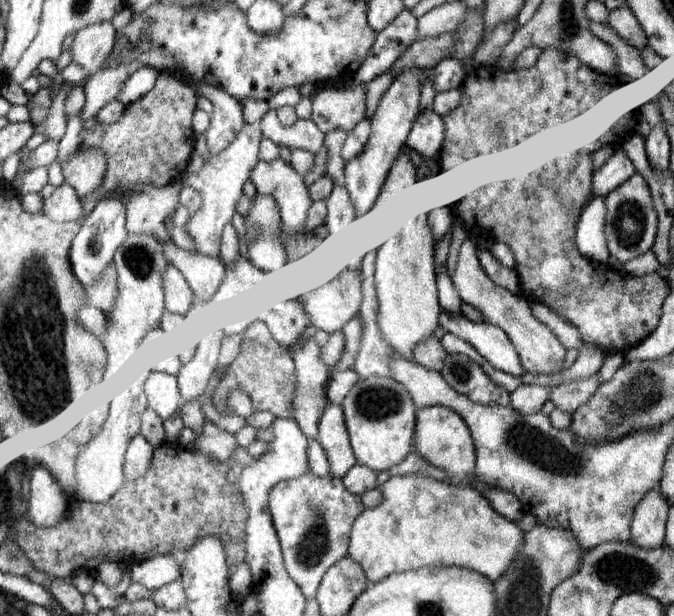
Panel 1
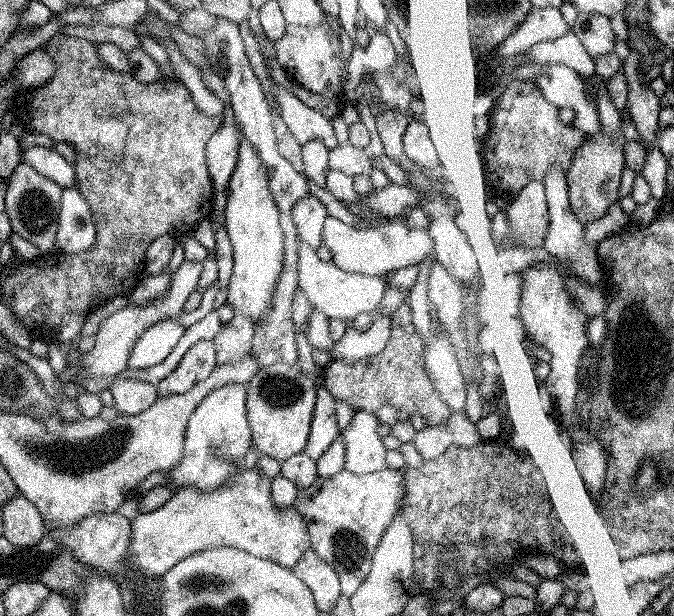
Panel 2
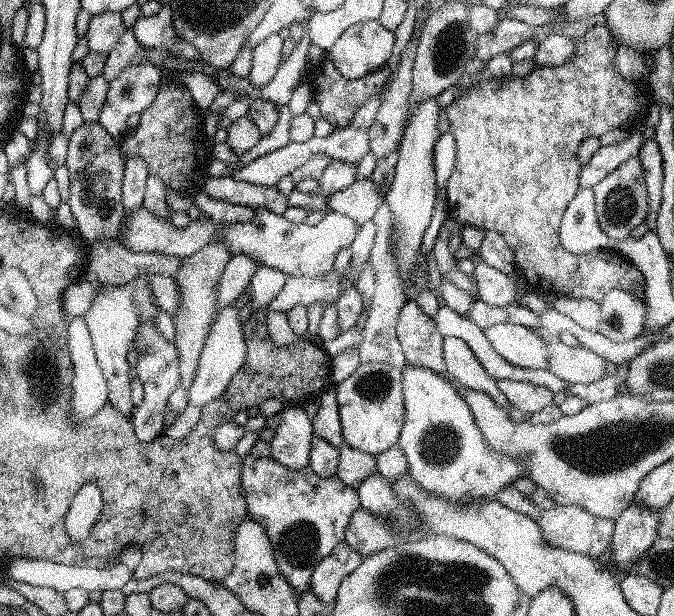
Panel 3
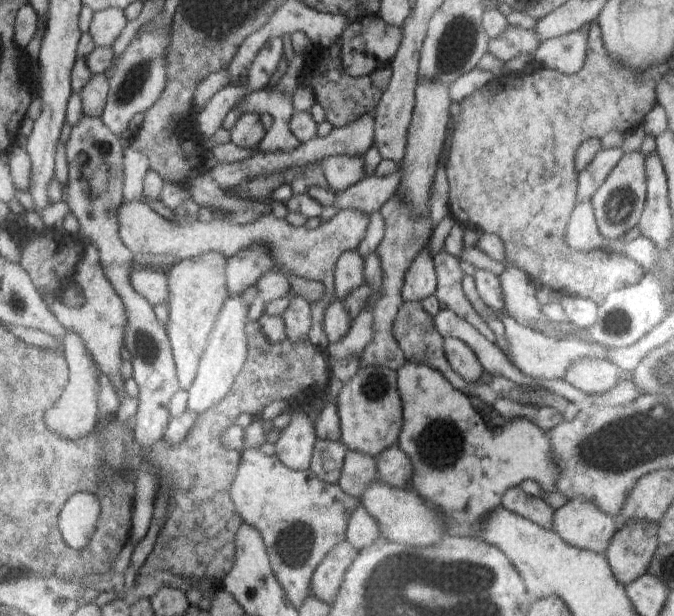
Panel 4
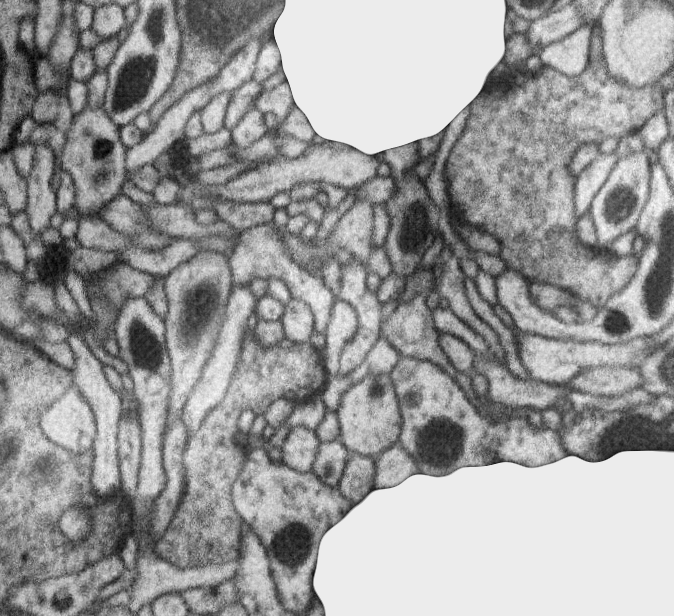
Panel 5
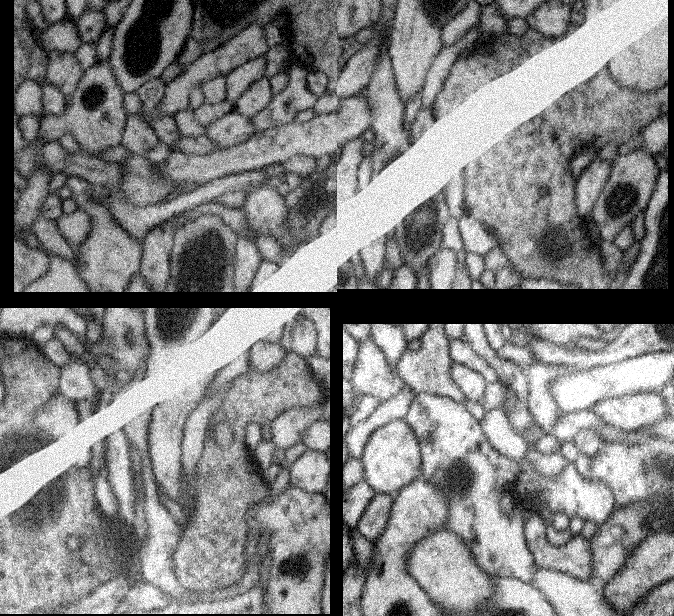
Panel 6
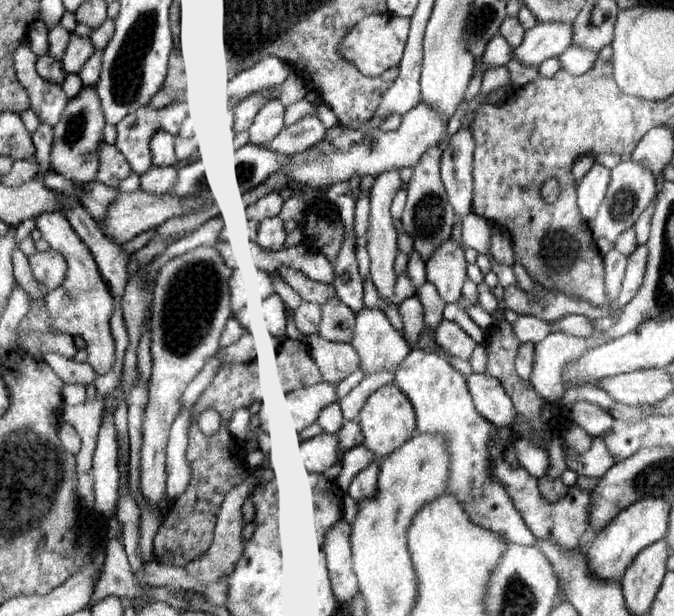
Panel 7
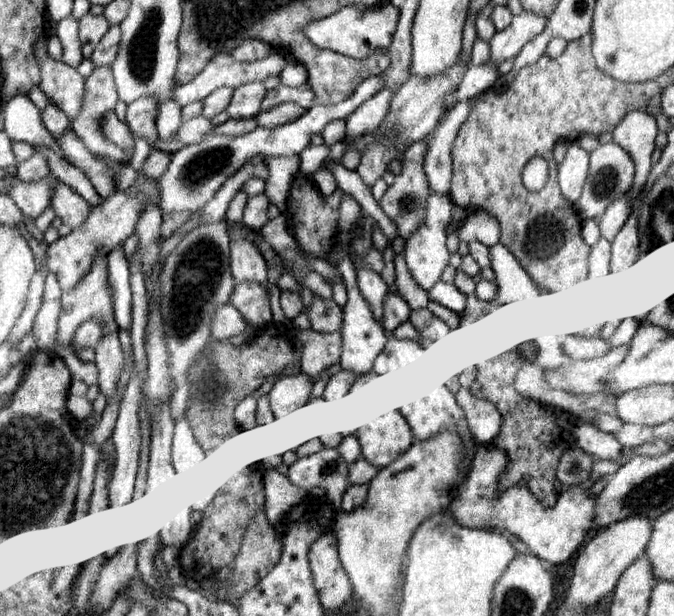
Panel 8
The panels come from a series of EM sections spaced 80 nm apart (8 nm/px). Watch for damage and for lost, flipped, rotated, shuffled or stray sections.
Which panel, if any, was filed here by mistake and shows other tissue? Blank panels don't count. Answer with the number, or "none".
none

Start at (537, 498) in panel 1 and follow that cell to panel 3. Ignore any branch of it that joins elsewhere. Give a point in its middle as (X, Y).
(597, 460)

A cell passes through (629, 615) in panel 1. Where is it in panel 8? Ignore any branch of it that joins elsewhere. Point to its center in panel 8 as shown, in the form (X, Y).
(670, 610)

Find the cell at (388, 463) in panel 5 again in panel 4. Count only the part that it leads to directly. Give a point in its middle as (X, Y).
(395, 469)

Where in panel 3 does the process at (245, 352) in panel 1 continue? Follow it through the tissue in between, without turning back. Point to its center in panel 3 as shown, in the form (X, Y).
(179, 501)

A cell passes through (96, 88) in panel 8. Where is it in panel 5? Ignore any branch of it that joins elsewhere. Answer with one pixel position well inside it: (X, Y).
(94, 156)

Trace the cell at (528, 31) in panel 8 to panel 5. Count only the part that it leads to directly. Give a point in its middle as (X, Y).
(551, 28)

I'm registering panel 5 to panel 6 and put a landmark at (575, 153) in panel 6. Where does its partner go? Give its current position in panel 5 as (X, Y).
(571, 156)

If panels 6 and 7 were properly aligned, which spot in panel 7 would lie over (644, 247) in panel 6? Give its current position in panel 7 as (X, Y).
(648, 253)

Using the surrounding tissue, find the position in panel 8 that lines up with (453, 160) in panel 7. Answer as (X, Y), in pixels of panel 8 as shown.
(438, 149)

